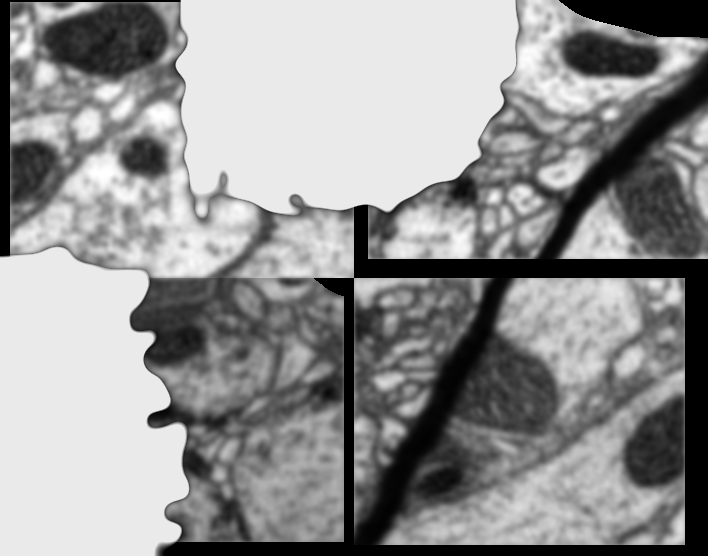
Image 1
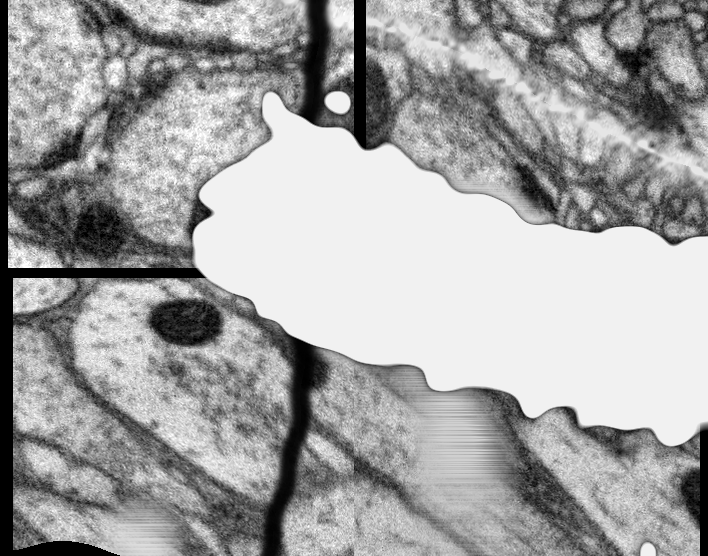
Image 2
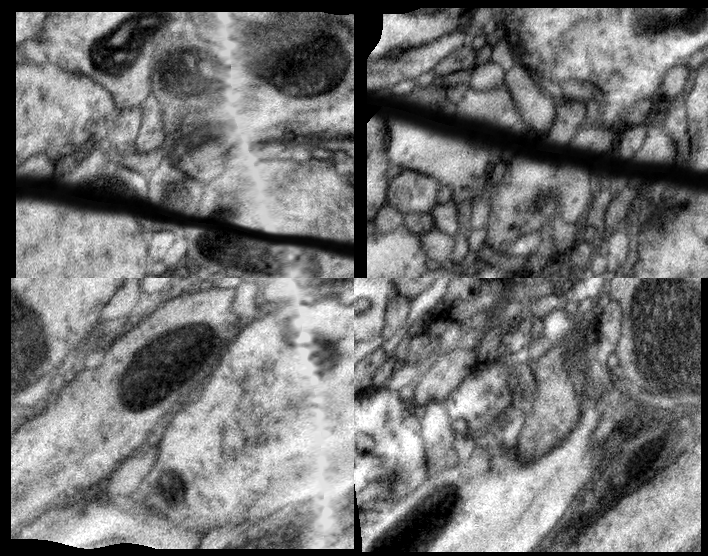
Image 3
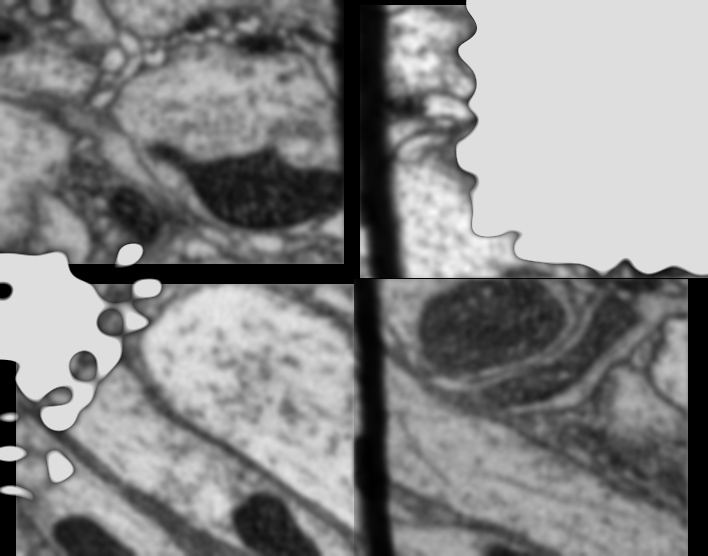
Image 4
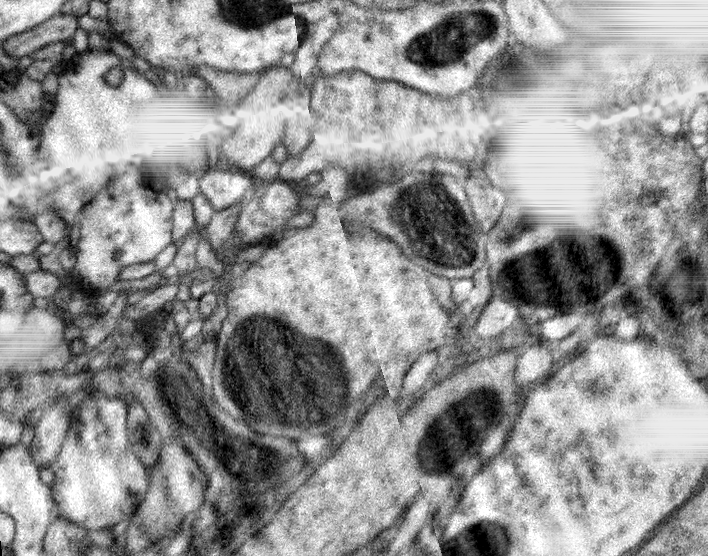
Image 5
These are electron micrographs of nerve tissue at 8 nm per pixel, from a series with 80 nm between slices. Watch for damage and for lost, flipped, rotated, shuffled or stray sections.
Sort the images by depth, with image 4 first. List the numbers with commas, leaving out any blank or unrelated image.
4, 5, 1, 3, 2

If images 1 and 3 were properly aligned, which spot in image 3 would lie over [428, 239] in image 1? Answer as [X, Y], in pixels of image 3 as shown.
[538, 187]

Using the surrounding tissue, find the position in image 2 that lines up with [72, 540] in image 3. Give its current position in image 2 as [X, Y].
[380, 528]

